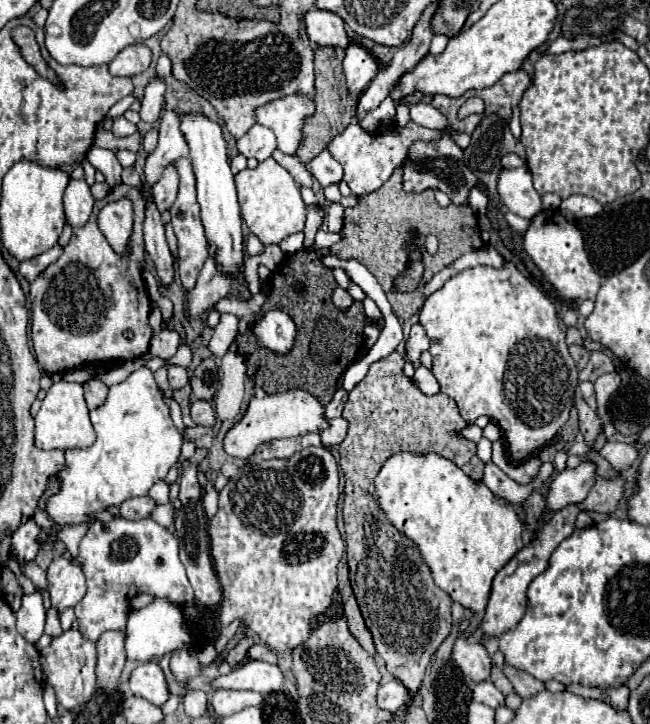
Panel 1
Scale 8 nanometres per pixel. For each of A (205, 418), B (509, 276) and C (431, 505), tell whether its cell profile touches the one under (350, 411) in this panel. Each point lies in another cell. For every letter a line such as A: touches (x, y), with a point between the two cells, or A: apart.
A: apart
B: touches (456, 404)
C: touches (417, 453)

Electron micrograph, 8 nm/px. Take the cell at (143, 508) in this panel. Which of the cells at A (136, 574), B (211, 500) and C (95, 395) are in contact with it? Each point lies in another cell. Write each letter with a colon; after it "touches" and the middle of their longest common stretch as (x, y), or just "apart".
A: touches (133, 519)
B: apart
C: apart

